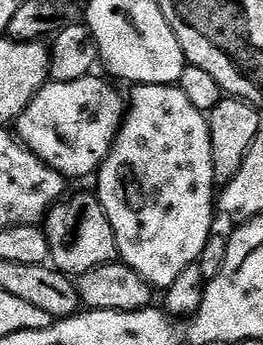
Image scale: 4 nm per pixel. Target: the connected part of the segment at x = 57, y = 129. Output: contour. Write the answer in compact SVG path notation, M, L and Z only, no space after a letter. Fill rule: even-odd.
M88 76L72 82L48 81L35 94L35 98L28 104L17 119L17 138L23 146L35 154L40 161L49 168L56 170L68 180L87 178L98 171L101 163L107 159L112 143L121 125L121 106L119 110L119 96L112 83L106 77L95 78Z

